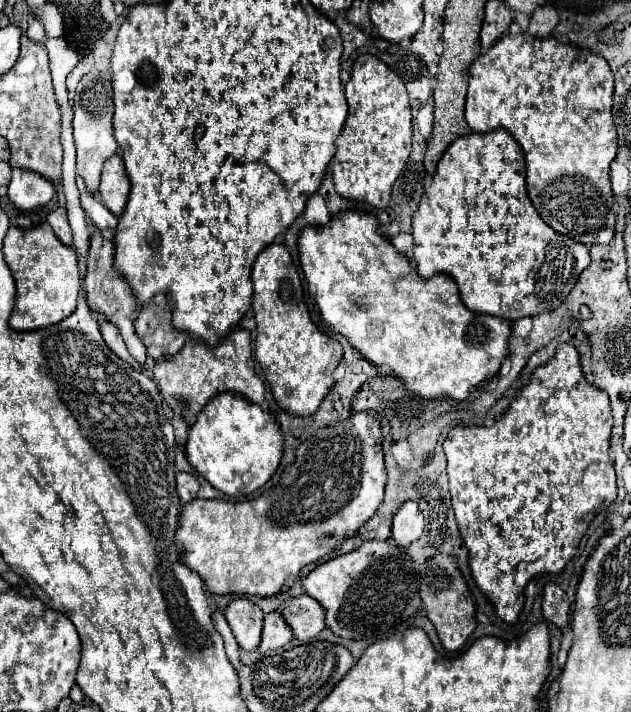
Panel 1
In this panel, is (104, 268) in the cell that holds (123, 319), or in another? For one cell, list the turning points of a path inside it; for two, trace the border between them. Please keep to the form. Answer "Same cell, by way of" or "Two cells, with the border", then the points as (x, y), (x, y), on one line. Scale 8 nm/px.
Same cell, by way of (125, 310)

